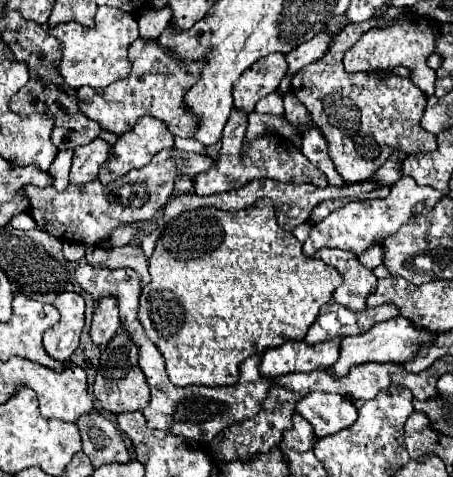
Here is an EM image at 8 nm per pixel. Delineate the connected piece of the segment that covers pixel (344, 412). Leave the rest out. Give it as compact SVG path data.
M312 392L310 396L304 396L298 402L296 412L302 414L314 426L314 434L318 438L348 428L356 422L358 416L354 400L322 392Z

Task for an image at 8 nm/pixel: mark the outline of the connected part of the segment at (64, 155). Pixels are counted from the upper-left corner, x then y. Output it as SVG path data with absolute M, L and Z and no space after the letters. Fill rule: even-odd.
M58 150L50 170L54 174L56 190L66 190L68 188L68 172L70 172L70 162L72 162L72 150Z

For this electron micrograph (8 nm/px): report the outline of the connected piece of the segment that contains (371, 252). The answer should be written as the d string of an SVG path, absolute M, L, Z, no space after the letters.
M374 244L374 246L372 246L372 248L368 248L362 256L358 256L358 260L360 260L366 268L374 270L376 266L380 266L380 264L382 264L382 246Z

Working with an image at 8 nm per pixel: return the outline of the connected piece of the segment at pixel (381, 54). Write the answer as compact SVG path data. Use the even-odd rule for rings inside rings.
M416 14L416 20L408 20L406 16L398 16L394 24L386 24L386 28L372 28L370 32L362 34L360 40L346 52L344 68L346 72L362 72L374 68L396 68L408 66L412 70L410 80L426 94L434 94L434 70L428 68L426 58L434 52L434 30L432 24Z

